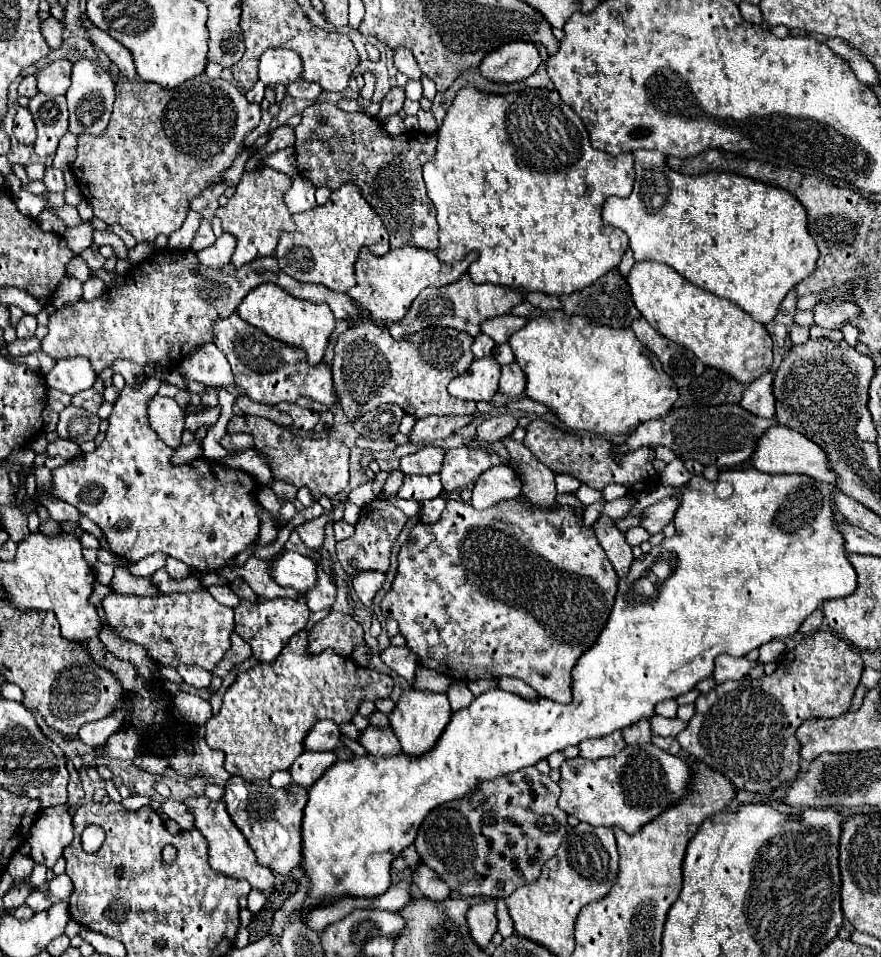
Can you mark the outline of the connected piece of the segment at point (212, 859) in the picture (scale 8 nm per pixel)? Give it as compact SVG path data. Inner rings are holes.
M195 796L195 798L187 798L183 802L187 806L187 810L193 814L195 818L195 826L197 830L207 838L209 842L209 864L213 866L213 870L221 872L221 874L227 874L229 878L243 878L247 880L253 888L257 890L269 890L273 886L273 872L265 866L261 866L257 860L255 860L255 852L251 850L251 846L247 844L245 836L241 834L241 830L233 824L233 820L229 818L227 814L227 808L223 804L223 800L209 800L205 796Z

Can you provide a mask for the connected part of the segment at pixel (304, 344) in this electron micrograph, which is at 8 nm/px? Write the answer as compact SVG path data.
M261 284L257 286L255 290L251 290L243 302L239 304L237 308L237 314L249 322L251 326L263 330L265 334L281 340L281 342L287 342L287 344L293 344L293 346L299 346L307 352L307 360L311 364L317 364L323 360L323 354L325 354L325 346L327 346L327 340L335 328L335 318L329 310L329 306L323 306L323 304L313 304L309 300L301 300L301 298L295 298L291 296L289 292L285 292L283 288L279 288L277 284Z

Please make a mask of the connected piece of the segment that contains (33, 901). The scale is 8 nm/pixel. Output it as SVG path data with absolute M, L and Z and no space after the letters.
M35 890L35 892L31 892L31 896L27 898L27 906L29 906L33 912L43 912L43 910L49 910L49 908L53 906L53 902L51 902L51 898L49 898L45 892Z

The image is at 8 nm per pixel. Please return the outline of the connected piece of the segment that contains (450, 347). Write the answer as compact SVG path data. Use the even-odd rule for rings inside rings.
M353 324L349 326L339 338L337 338L337 346L335 346L335 358L333 358L333 378L335 378L335 388L341 400L341 408L347 414L347 418L353 422L355 418L359 418L359 414L365 414L381 404L397 404L405 410L405 414L413 416L413 418L427 418L427 416L467 416L473 414L477 410L475 402L469 400L459 400L453 398L447 392L447 384L467 372L467 368L471 366L473 352L471 352L471 344L473 344L473 336L465 334L465 332L455 332L449 328L443 330L423 330L423 332L415 332L411 336L405 336L401 340L395 340L387 328L377 326L377 324ZM443 352L451 352L449 356L445 356Z

